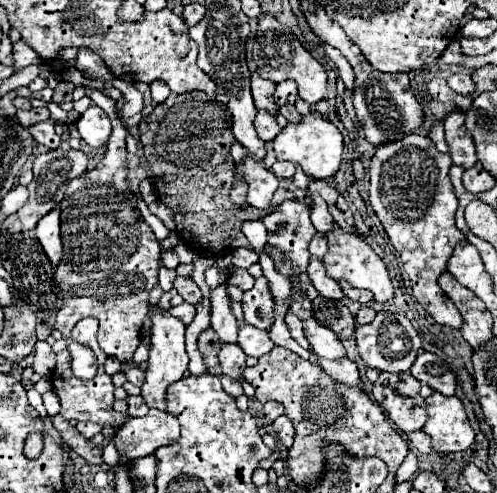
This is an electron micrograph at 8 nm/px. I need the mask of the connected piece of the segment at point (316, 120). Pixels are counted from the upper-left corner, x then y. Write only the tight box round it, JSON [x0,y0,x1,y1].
[272,111,342,179]

